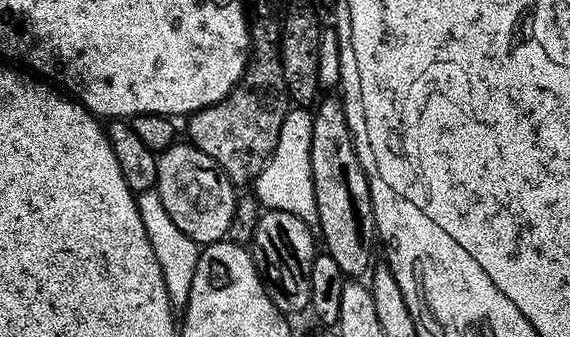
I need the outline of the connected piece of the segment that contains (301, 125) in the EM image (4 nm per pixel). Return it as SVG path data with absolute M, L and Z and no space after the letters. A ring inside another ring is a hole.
M293 106L285 115L281 125L275 154L269 157L268 164L254 182L254 195L265 208L291 211L303 223L318 224L318 209L314 197L314 185L309 175L308 154L312 148L313 112L306 107ZM292 171L300 171L295 175ZM280 183L285 183L284 192L280 195Z

